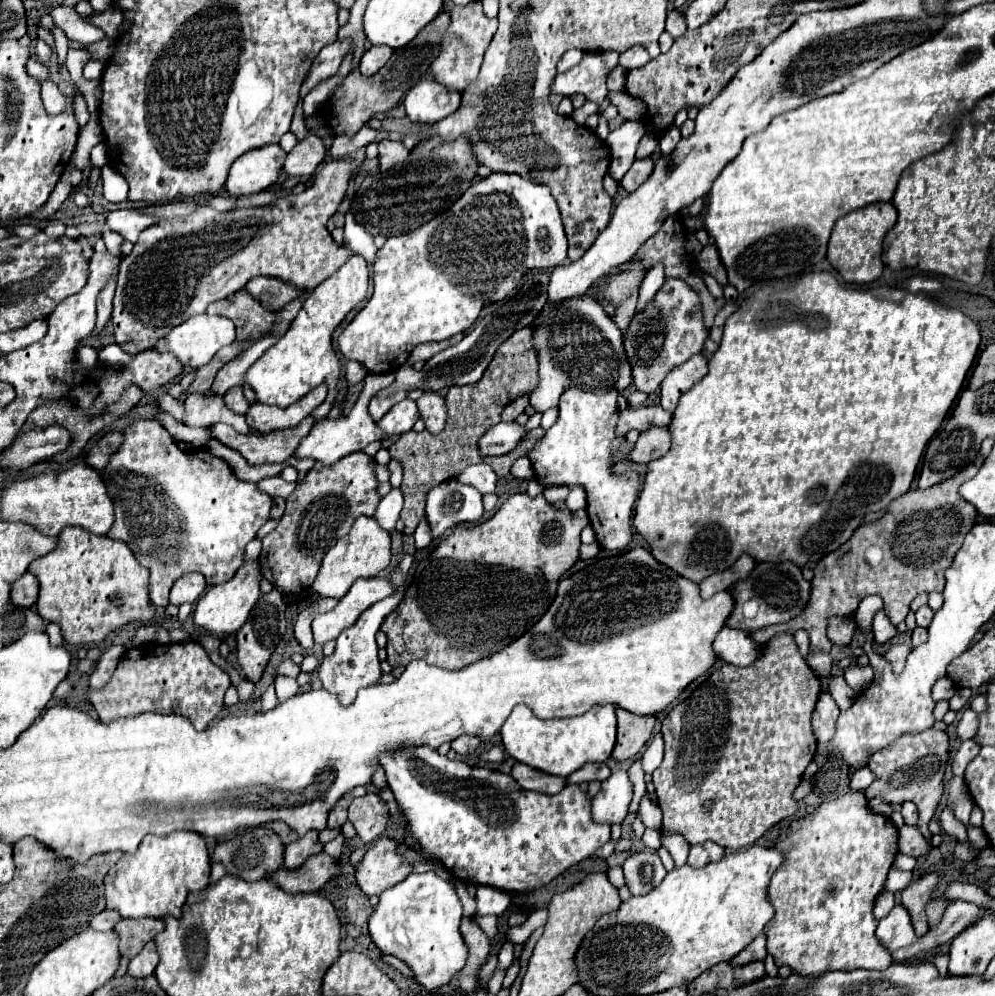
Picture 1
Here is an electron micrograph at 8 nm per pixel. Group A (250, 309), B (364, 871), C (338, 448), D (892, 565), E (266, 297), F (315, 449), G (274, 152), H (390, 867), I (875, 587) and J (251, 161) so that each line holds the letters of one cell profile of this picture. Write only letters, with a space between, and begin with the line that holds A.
A
B H
C F
D I
E
G J

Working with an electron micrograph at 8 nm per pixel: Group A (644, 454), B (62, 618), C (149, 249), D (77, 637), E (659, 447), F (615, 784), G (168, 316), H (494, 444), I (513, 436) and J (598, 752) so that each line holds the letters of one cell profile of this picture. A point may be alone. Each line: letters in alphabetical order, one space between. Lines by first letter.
A E
B D
C G
F
H I
J

